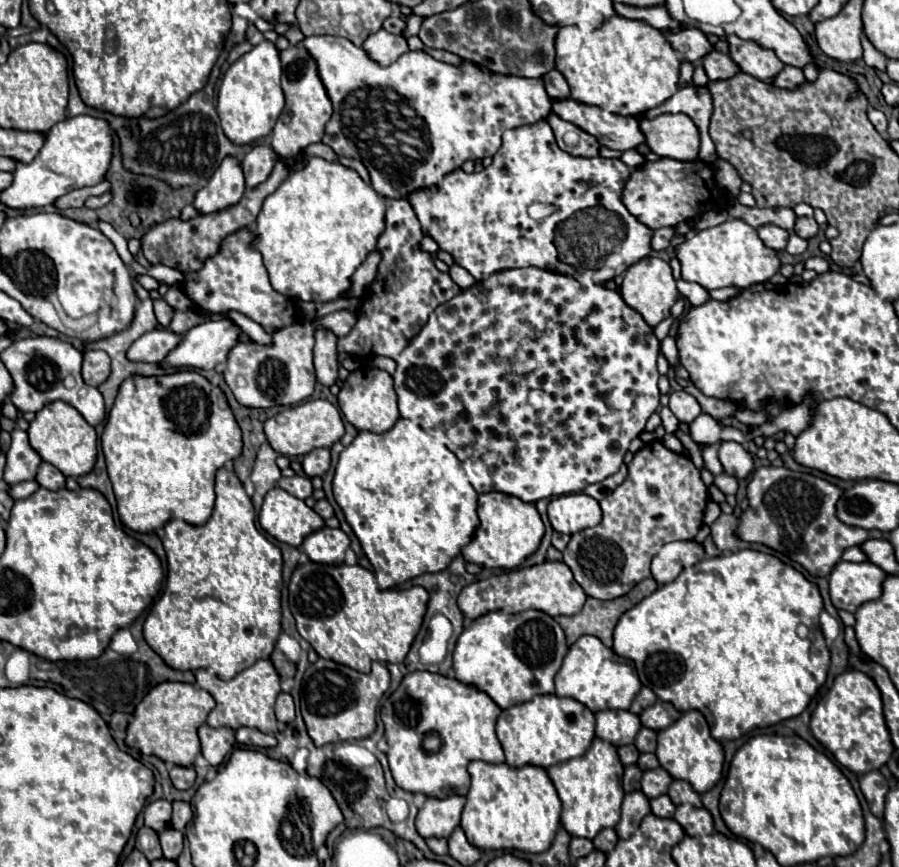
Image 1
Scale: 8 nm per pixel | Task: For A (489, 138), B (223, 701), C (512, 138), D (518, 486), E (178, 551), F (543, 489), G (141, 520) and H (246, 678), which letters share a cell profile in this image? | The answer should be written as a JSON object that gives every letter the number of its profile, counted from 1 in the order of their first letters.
{"A":1,"B":2,"C":3,"D":4,"E":5,"F":4,"G":6,"H":2}

